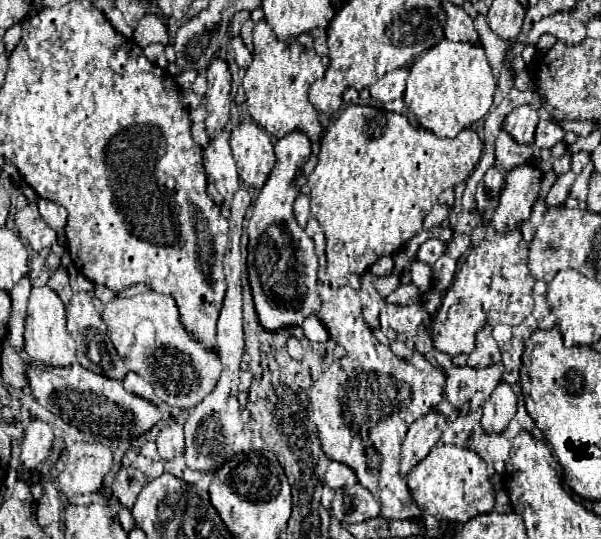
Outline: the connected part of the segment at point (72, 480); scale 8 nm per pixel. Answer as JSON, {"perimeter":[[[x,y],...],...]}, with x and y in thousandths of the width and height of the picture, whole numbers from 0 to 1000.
{"perimeter":[[[125,820],[105,835],[95,861],[98,913],[111,924],[171,909],[171,887],[185,868],[185,835],[171,824]]]}

